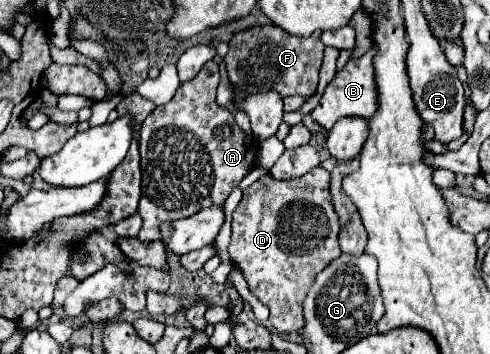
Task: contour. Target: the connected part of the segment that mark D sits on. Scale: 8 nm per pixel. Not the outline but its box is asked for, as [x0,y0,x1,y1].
[229,167,341,333]

